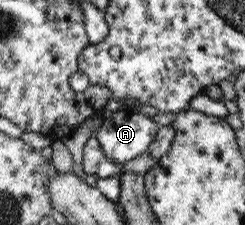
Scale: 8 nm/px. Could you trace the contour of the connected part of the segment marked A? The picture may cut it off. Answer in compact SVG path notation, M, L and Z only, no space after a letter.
M126 107L108 114L95 135L106 158L124 165L148 152L158 128L152 118Z

